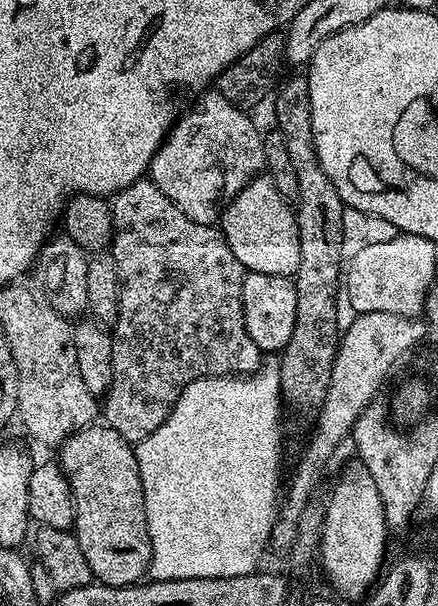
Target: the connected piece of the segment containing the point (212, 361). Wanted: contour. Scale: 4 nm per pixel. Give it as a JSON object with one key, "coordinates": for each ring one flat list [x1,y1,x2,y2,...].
{"coordinates":[[142,178,136,180,131,186,127,186,122,192,112,197,111,207,113,210,113,243,111,255,117,267,117,285,119,286,119,310,117,311,117,322,112,325,111,335,113,337,113,381,109,391,103,397,103,420,108,427,113,428,128,444,134,446,146,440,151,433,159,430,159,426,165,424,165,419,173,409,173,403,181,397,181,391,191,382,205,380,208,376,248,376,256,372,263,363,263,353,255,342,251,342,251,334,245,329,243,318,243,278,245,267,237,261,235,254,231,254,231,246,227,246,224,236,216,227,209,224,201,224,200,219,192,220,155,186,152,180]]}

